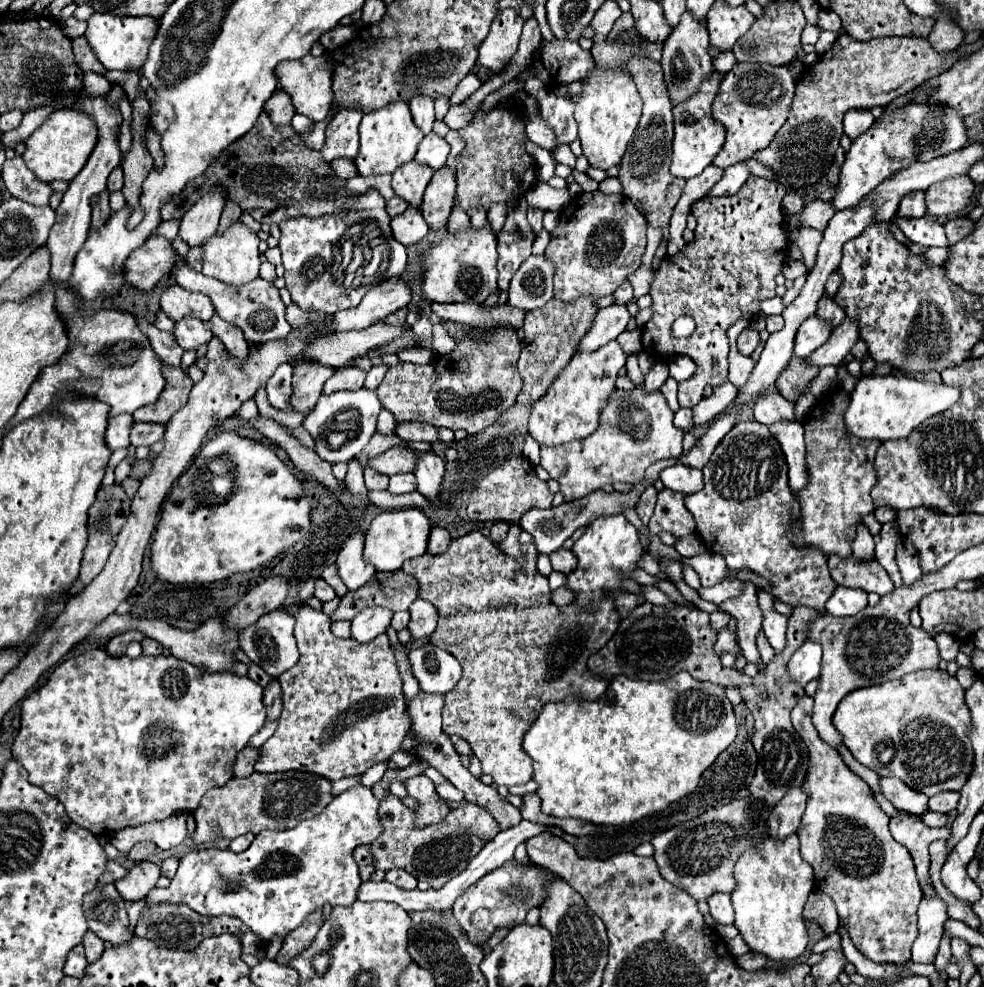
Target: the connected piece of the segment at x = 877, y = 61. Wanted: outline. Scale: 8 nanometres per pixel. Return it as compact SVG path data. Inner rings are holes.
M843 34L835 40L829 52L809 66L809 70L805 66L795 86L787 122L775 134L775 140L767 148L755 152L753 158L771 168L777 182L787 190L809 190L835 160L839 138L843 136L843 116L847 110L871 110L875 106L885 108L889 102L907 94L925 80L939 76L939 72L947 70L957 60L959 56L955 52L935 52L927 38L887 36L859 42Z

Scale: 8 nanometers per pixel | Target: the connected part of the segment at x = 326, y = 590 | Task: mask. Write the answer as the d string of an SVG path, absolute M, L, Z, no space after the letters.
M319 578L319 580L315 582L315 598L319 598L321 602L327 602L327 600L333 600L333 598L335 598L333 588L331 588L323 578Z

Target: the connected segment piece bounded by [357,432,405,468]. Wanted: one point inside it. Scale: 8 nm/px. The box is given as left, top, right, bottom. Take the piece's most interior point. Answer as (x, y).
(379, 442)

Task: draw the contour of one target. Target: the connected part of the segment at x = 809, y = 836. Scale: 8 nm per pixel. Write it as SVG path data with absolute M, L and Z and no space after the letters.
M803 696L791 712L793 728L799 732L801 740L809 750L809 774L805 790L809 792L807 810L803 814L801 826L797 830L801 840L801 856L815 870L817 888L827 894L837 908L841 926L847 928L847 934L855 948L869 960L877 964L905 964L911 960L911 946L917 938L917 906L921 902L921 886L915 874L913 860L899 842L893 840L889 832L889 816L879 808L871 798L869 786L863 778L849 770L839 752L819 740L817 730L811 724L813 698Z

